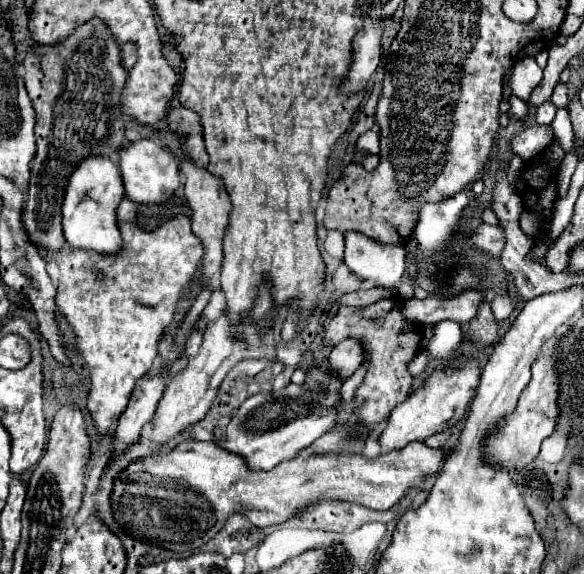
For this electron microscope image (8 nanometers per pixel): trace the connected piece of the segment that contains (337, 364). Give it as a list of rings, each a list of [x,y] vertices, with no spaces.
[[[353,338],[343,340],[341,344],[337,344],[331,354],[329,354],[329,374],[337,376],[337,378],[349,378],[363,362],[363,350],[361,344]]]

